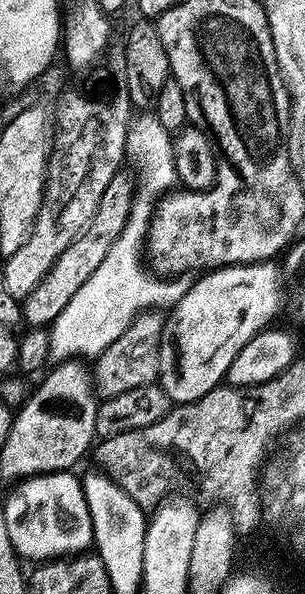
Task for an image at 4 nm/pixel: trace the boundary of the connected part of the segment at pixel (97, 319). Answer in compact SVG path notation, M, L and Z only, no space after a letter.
M143 112L132 119L126 136L126 159L133 162L132 167L138 172L138 189L134 191L133 205L121 234L111 244L104 261L89 276L89 281L73 294L65 310L61 310L51 322L48 336L52 361L98 357L129 328L135 316L146 311L173 308L191 289L193 282L188 275L158 278L145 264L141 265L157 196L172 191L178 185L173 143L171 132L163 128L154 113Z

